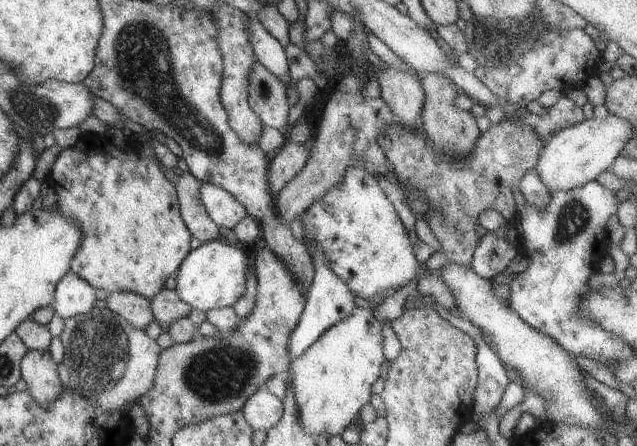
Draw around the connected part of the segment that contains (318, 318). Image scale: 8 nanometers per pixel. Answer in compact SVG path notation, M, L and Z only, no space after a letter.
M314 240L311 241L311 247L308 247L307 250L313 259L315 277L306 295L305 309L303 309L303 313L301 313L301 317L299 317L299 323L297 323L297 327L295 327L295 331L291 333L289 343L287 343L287 347L289 347L289 357L291 357L292 360L303 355L332 325L340 321L345 321L345 319L351 315L351 311L357 307L354 301L355 293L349 289L349 286L343 279L337 277L337 275L331 271L327 255L325 255L321 249L317 249L317 243L314 242Z

